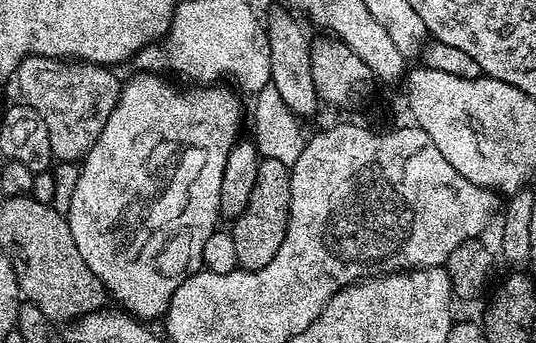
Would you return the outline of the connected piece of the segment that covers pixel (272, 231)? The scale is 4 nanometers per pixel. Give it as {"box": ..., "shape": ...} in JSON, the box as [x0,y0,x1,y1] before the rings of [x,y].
{"box":[232,156,290,269],"shape":[[[263,156],[258,162],[256,183],[252,195],[248,195],[248,207],[236,218],[233,218],[232,243],[236,243],[236,259],[239,269],[259,269],[268,267],[284,243],[286,224],[290,218],[290,165],[277,161],[274,157]]]}

